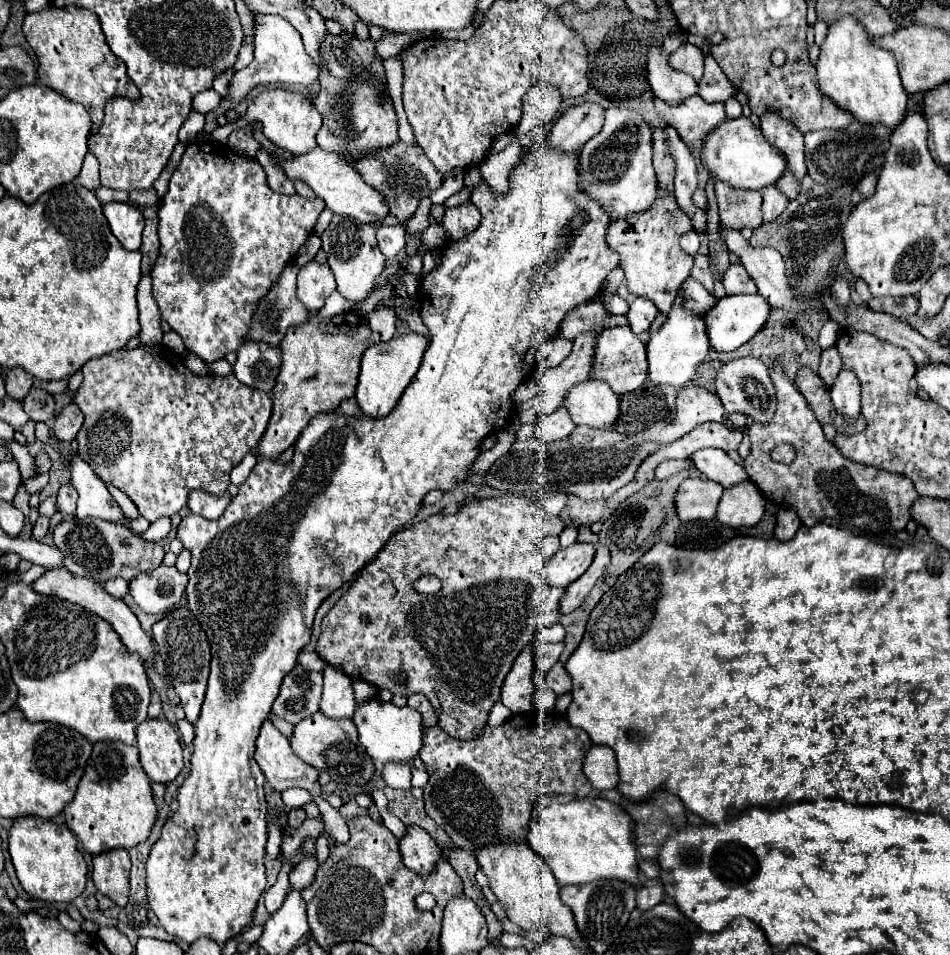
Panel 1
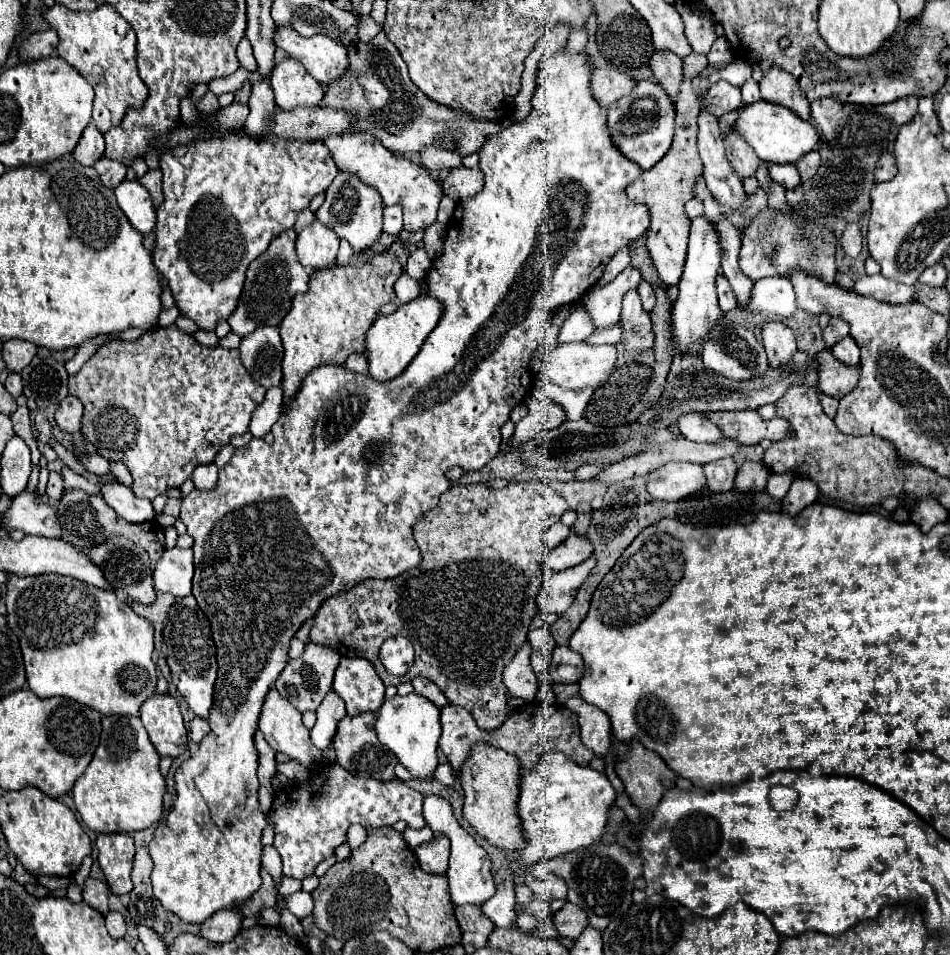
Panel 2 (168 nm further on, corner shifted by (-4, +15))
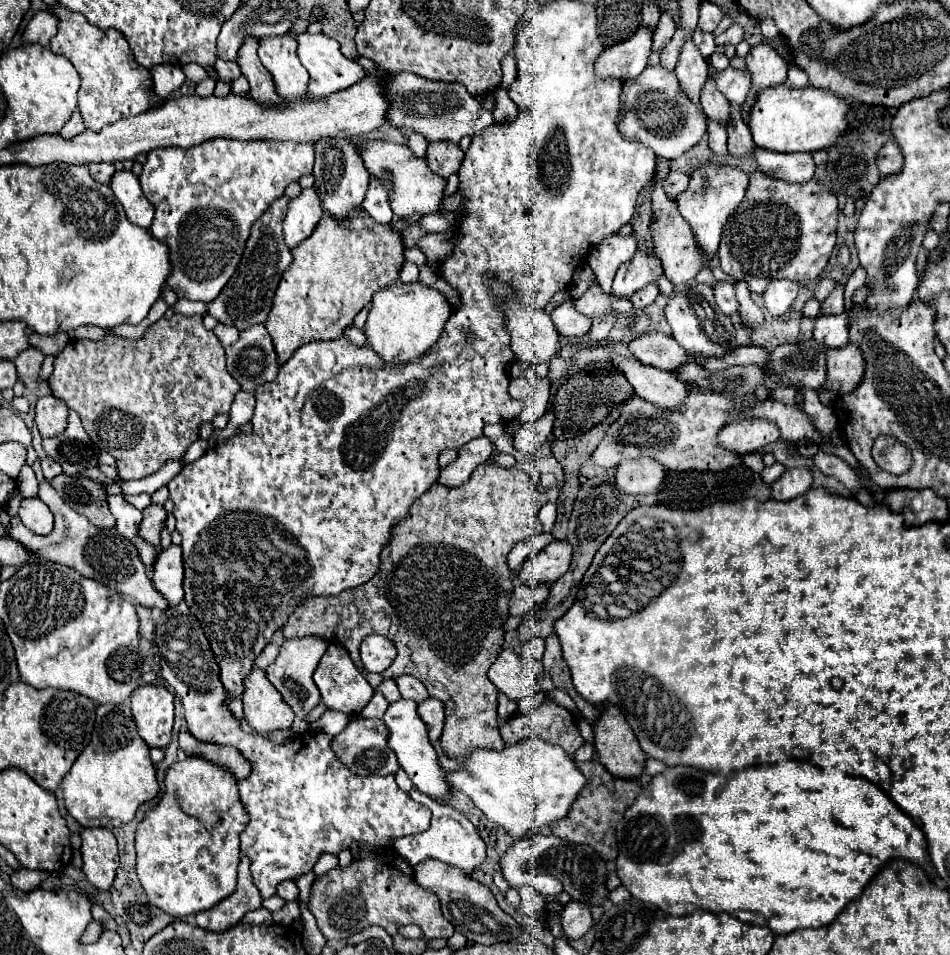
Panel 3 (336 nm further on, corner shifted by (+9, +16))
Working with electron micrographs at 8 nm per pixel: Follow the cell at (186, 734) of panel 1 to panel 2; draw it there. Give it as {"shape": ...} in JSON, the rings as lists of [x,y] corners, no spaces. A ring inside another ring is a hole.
{"shape":[[[199,717],[191,719],[191,721],[189,721],[189,733],[191,733],[191,739],[193,739],[195,743],[199,743],[199,741],[209,733],[207,721],[205,721],[205,719],[199,719]]]}

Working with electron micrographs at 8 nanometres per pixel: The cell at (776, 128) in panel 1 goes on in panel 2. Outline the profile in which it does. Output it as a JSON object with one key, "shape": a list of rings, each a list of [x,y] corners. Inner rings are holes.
{"shape":[[[769,69],[763,75],[759,87],[765,101],[787,107],[803,121],[811,121],[809,101],[805,101],[805,95],[801,93],[801,89],[797,89],[797,81],[793,81],[793,75],[785,73],[783,69]]]}

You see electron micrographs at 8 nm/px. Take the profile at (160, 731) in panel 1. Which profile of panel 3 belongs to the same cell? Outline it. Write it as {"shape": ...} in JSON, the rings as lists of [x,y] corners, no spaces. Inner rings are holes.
{"shape":[[[140,684],[130,700],[144,742],[150,748],[166,748],[174,722],[174,694],[162,684]]]}

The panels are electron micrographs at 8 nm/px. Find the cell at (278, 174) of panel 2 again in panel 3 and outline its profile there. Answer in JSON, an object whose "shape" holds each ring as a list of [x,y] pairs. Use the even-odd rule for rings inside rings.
{"shape":[[[212,138],[212,140],[206,140],[198,146],[192,146],[192,148],[154,148],[152,152],[148,152],[146,156],[146,162],[142,166],[142,174],[140,174],[140,184],[142,184],[142,190],[146,194],[146,198],[154,204],[156,208],[156,216],[154,216],[154,222],[150,226],[150,232],[168,244],[170,248],[170,258],[172,258],[172,274],[168,278],[168,286],[172,290],[176,290],[180,296],[186,296],[188,300],[200,300],[200,302],[212,302],[220,290],[226,286],[226,282],[230,280],[230,276],[234,274],[238,262],[240,262],[240,256],[244,252],[244,246],[246,246],[246,240],[250,236],[250,228],[254,224],[254,220],[258,220],[266,210],[268,210],[268,204],[272,204],[272,200],[276,200],[276,196],[282,196],[284,194],[284,188],[286,184],[290,184],[292,180],[298,180],[302,174],[310,174],[312,172],[312,164],[314,164],[314,148],[310,142],[278,142],[278,140],[232,140],[232,138]]]}

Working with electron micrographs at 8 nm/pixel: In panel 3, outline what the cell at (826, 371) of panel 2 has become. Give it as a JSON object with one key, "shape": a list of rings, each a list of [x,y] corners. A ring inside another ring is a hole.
{"shape":[[[848,342],[844,348],[830,348],[826,352],[828,382],[826,390],[836,394],[848,394],[858,388],[864,378],[864,354],[858,344]]]}

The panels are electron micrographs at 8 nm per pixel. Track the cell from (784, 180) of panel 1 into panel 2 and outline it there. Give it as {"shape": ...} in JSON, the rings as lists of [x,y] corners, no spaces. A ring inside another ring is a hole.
{"shape":[[[811,151],[809,155],[801,157],[801,161],[797,161],[795,165],[797,165],[797,169],[799,169],[801,181],[807,181],[807,179],[811,179],[811,177],[817,173],[817,169],[819,169],[819,153],[817,153],[817,151]]]}

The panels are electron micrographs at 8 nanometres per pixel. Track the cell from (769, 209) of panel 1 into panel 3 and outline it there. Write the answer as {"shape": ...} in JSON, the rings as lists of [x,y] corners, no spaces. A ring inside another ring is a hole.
{"shape":[[[756,146],[754,154],[758,160],[758,168],[764,170],[764,174],[776,176],[778,180],[798,184],[810,180],[816,170],[812,152],[772,152]]]}

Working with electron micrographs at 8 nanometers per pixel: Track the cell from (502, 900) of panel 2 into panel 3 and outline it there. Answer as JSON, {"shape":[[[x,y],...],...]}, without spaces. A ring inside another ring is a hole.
{"shape":[[[526,738],[518,744],[504,746],[502,750],[484,750],[474,748],[470,756],[456,760],[450,756],[442,756],[442,768],[448,772],[448,780],[456,790],[462,790],[472,798],[472,802],[488,816],[488,820],[502,826],[512,838],[526,838],[528,830],[538,830],[542,826],[550,826],[552,820],[564,818],[576,800],[578,792],[584,788],[586,780],[582,772],[576,768],[572,758],[556,744],[544,742],[542,738]]]}

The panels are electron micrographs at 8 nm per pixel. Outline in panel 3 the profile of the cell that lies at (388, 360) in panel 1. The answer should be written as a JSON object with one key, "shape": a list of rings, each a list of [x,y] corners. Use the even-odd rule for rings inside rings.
{"shape":[[[396,282],[376,292],[376,296],[372,298],[364,332],[368,336],[368,344],[380,354],[384,362],[388,364],[410,362],[422,356],[432,344],[436,344],[452,310],[454,310],[452,304],[436,288],[424,286],[420,282],[412,282],[412,284]]]}

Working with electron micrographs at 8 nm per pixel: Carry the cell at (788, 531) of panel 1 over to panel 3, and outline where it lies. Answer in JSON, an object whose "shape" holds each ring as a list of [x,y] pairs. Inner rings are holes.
{"shape":[[[788,468],[774,484],[772,498],[774,500],[792,500],[812,486],[812,472],[808,468]]]}

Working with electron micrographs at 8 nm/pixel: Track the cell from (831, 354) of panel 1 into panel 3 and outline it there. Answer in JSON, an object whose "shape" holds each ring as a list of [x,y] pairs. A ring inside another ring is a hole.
{"shape":[[[840,282],[836,286],[836,290],[822,302],[822,310],[824,312],[832,312],[832,314],[842,314],[844,312],[844,284]]]}

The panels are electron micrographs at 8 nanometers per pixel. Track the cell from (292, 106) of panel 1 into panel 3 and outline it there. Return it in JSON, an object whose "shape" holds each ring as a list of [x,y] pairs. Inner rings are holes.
{"shape":[[[290,34],[264,36],[258,46],[260,62],[274,76],[276,90],[288,100],[300,98],[308,86],[308,72],[302,68],[296,48],[298,42]]]}

